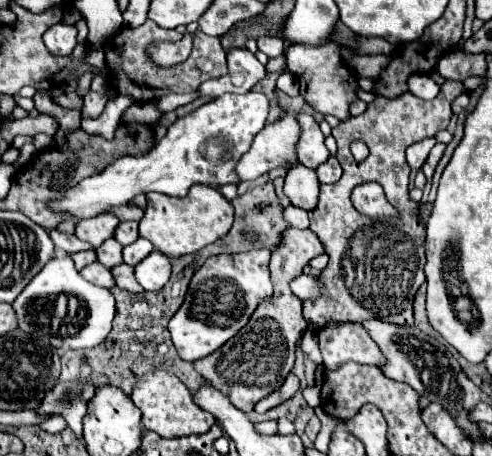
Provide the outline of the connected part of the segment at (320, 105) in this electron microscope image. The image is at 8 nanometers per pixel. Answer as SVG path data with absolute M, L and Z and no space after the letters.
M289 45L287 47L287 69L297 75L299 85L301 85L301 95L311 107L323 115L335 115L339 121L347 121L351 117L349 105L357 101L357 77L355 73L347 67L347 63L337 55L337 45L319 45L319 47L309 47L309 45Z

